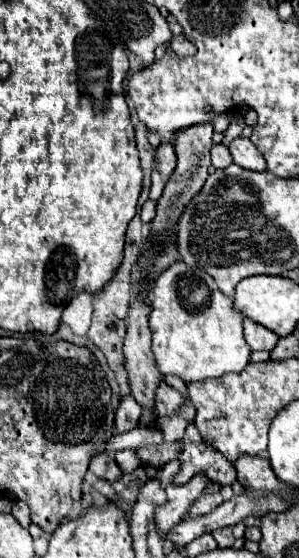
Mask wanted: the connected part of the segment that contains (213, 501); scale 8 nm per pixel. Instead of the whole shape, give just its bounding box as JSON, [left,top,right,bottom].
[189,494,223,516]

